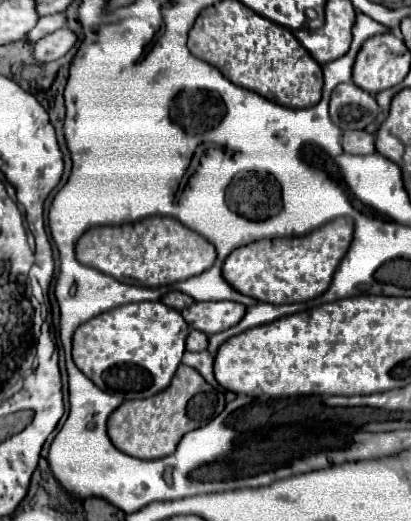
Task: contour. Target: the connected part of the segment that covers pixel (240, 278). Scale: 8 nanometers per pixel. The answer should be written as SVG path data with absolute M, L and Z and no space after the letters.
M336 218L310 234L298 238L272 238L258 240L244 248L236 248L222 266L224 280L238 292L270 304L292 304L306 302L330 286L332 274L338 262L344 258L354 234L352 218Z

